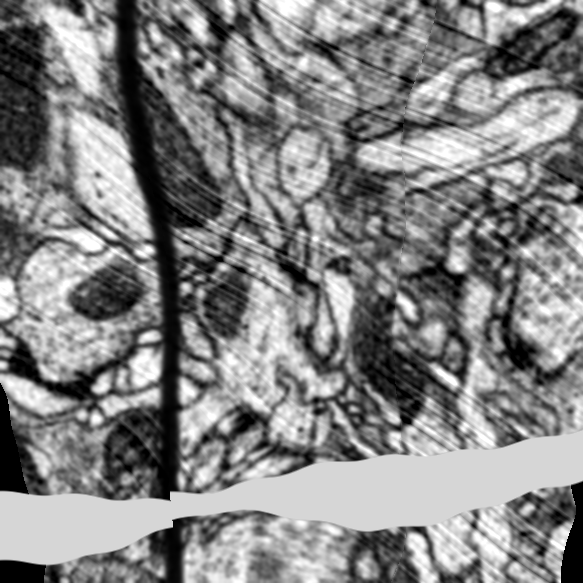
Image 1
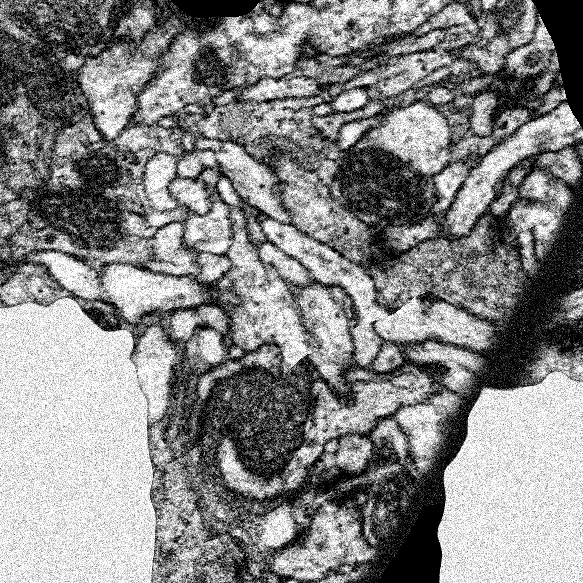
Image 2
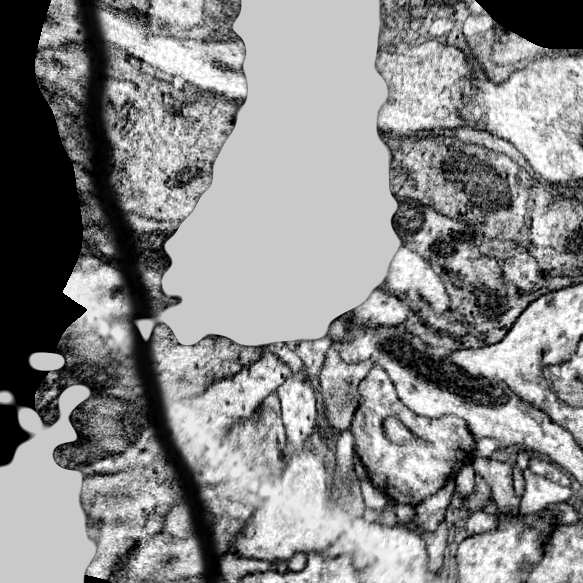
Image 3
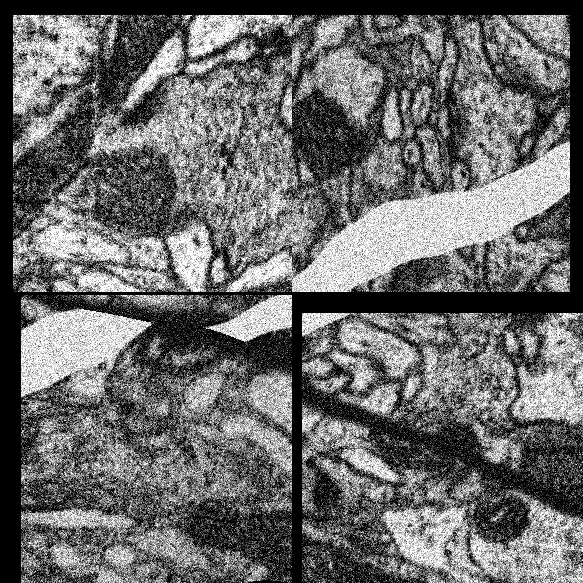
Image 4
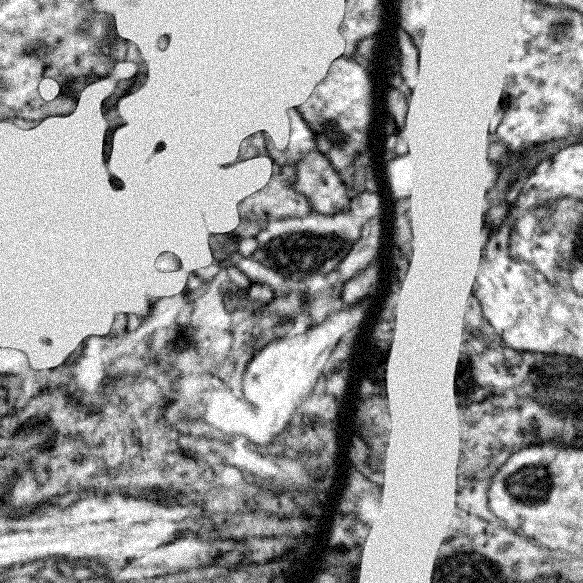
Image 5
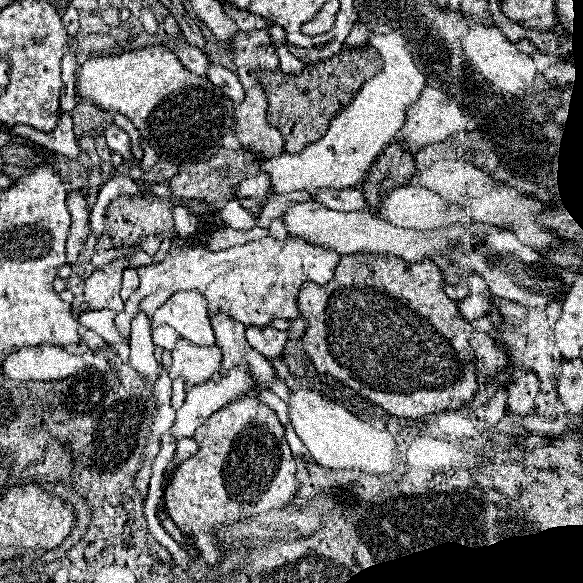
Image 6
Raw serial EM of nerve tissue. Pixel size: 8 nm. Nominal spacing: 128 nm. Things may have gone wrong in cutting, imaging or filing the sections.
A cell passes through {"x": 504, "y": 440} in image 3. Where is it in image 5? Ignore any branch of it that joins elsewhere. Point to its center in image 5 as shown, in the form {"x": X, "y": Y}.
{"x": 305, "y": 248}

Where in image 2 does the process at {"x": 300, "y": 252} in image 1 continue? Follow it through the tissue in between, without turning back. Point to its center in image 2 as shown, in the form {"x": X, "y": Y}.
{"x": 339, "y": 296}

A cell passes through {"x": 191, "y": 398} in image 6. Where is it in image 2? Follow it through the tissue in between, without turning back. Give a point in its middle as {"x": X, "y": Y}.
{"x": 139, "y": 294}

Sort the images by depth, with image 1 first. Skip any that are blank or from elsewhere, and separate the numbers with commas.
1, 6, 2, 4, 5, 3

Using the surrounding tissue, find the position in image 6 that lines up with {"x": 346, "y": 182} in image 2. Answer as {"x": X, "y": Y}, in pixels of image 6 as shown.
{"x": 185, "y": 155}

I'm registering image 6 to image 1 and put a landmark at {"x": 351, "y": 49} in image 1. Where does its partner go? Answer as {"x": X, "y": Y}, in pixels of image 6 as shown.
{"x": 502, "y": 165}

